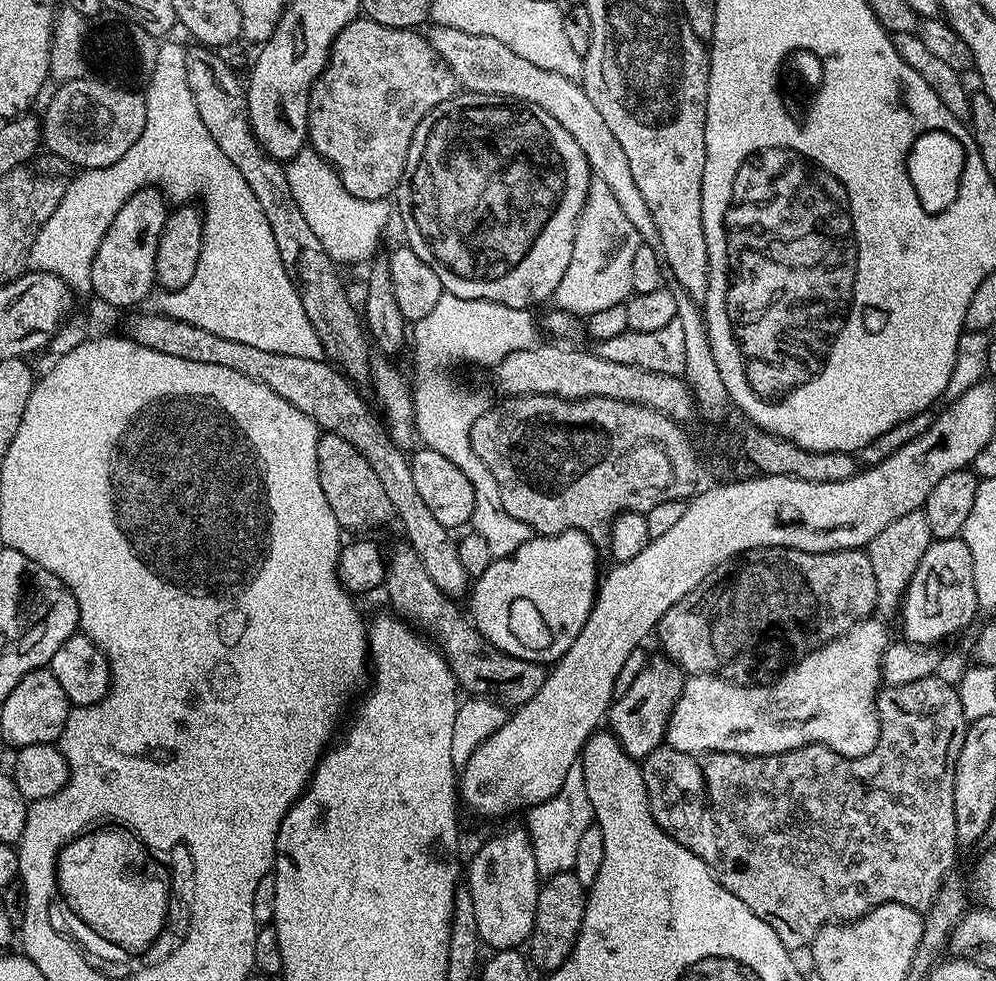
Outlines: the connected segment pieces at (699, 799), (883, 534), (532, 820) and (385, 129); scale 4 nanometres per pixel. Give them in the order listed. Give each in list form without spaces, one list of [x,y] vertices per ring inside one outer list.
[[[940,674],[918,678],[905,684],[889,684],[876,693],[876,709],[880,719],[878,742],[870,754],[858,758],[846,758],[825,744],[807,744],[794,750],[786,750],[769,756],[743,756],[733,752],[683,752],[667,746],[661,746],[645,756],[640,769],[642,782],[650,802],[650,810],[658,826],[668,836],[673,836],[684,848],[689,848],[702,862],[712,869],[716,881],[738,902],[746,902],[774,934],[790,950],[807,949],[812,940],[827,924],[857,920],[872,908],[880,904],[901,904],[910,906],[915,912],[925,913],[934,902],[940,888],[946,884],[944,875],[952,868],[956,860],[956,823],[954,822],[954,782],[956,781],[956,763],[962,750],[964,735],[969,720],[964,717],[960,694],[955,683],[943,680]]]
[[[918,511],[902,514],[902,518],[894,518],[886,530],[882,530],[866,545],[870,566],[874,566],[874,583],[878,586],[876,612],[881,617],[895,617],[899,613],[910,578],[914,578],[914,570],[918,570],[918,562],[922,562],[922,554],[926,554],[932,541],[924,513]]]
[[[579,763],[572,766],[558,794],[544,803],[531,805],[526,815],[526,831],[534,850],[535,866],[540,874],[547,878],[556,873],[571,871],[578,854],[579,839],[582,838],[583,831],[593,825],[595,819],[589,794],[586,793],[582,766]]]
[[[367,18],[351,20],[337,34],[335,42],[332,43],[332,53],[328,55],[328,65],[324,68],[324,73],[312,83],[312,89],[308,92],[307,143],[313,152],[317,152],[317,154],[331,163],[342,182],[342,186],[346,186],[346,190],[350,194],[354,194],[354,198],[382,200],[391,197],[400,186],[400,179],[406,166],[406,154],[410,150],[410,142],[414,138],[414,130],[418,130],[418,122],[422,122],[422,118],[426,118],[426,114],[430,114],[430,110],[434,110],[434,106],[446,102],[451,96],[457,95],[457,92],[458,81],[456,75],[448,68],[448,63],[430,46],[427,35],[410,28],[387,28]]]

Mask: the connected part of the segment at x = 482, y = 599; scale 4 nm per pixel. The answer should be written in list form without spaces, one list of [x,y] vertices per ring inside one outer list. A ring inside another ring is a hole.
[[[578,528],[556,536],[533,535],[531,540],[522,542],[514,554],[493,559],[492,564],[486,566],[486,574],[475,577],[470,588],[472,601],[467,608],[472,623],[498,650],[535,664],[551,665],[570,650],[574,638],[578,638],[582,626],[586,626],[586,618],[592,613],[598,591],[596,552],[597,545]]]

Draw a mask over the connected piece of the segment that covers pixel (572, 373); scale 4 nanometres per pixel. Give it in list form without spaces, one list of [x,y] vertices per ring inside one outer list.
[[[556,342],[548,343],[552,344],[541,343],[510,354],[502,363],[495,365],[496,384],[504,391],[505,397],[614,398],[631,404],[645,404],[647,408],[658,410],[677,422],[685,422],[694,413],[692,390],[679,376],[647,372],[638,366],[622,366],[622,362],[610,362],[595,351],[579,352],[576,348],[559,348]]]

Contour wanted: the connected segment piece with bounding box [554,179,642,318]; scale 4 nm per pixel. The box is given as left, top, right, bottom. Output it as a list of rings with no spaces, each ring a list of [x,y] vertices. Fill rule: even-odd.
[[[593,179],[588,187],[588,197],[584,203],[582,214],[578,218],[578,226],[574,234],[574,254],[570,254],[570,266],[566,266],[566,274],[562,274],[562,282],[554,297],[554,304],[561,312],[570,312],[573,317],[587,318],[598,310],[606,310],[609,306],[622,304],[633,295],[630,286],[630,265],[634,259],[634,250],[642,243],[638,230],[634,230],[630,218],[618,206],[614,193],[606,186],[606,182]]]

